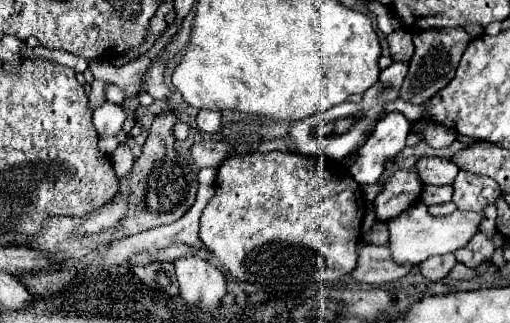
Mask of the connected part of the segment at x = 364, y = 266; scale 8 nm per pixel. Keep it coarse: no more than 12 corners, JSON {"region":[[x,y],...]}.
{"region":[[360,246],[350,276],[380,286],[410,266],[392,262],[388,246]]}

